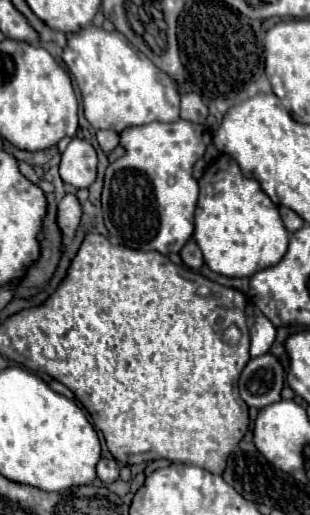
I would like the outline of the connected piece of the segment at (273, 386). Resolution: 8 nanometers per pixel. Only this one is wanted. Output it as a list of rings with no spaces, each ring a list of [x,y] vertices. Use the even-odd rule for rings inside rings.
[[[262,354],[252,358],[240,374],[240,396],[252,408],[266,408],[282,400],[282,388],[286,384],[286,370],[274,354]]]

